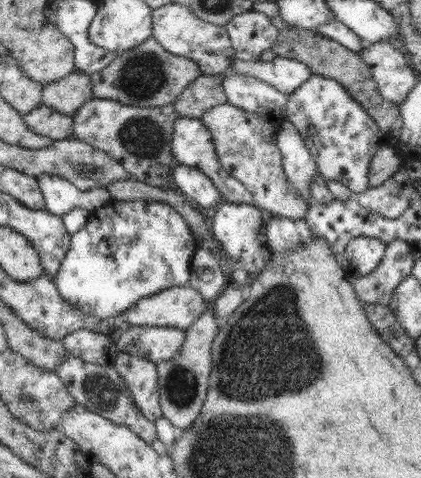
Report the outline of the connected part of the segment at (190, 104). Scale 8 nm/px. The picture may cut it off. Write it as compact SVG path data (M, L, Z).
M218 74L200 75L177 98L172 105L176 115L200 119L214 106L227 103L222 89L222 80Z

